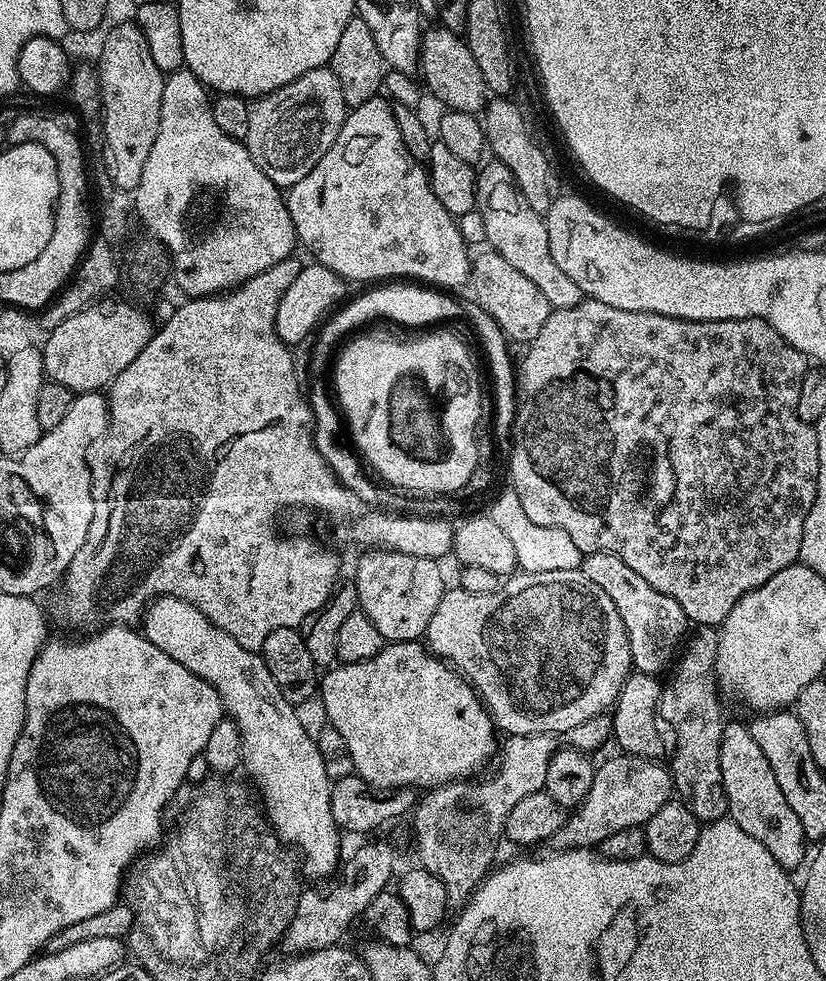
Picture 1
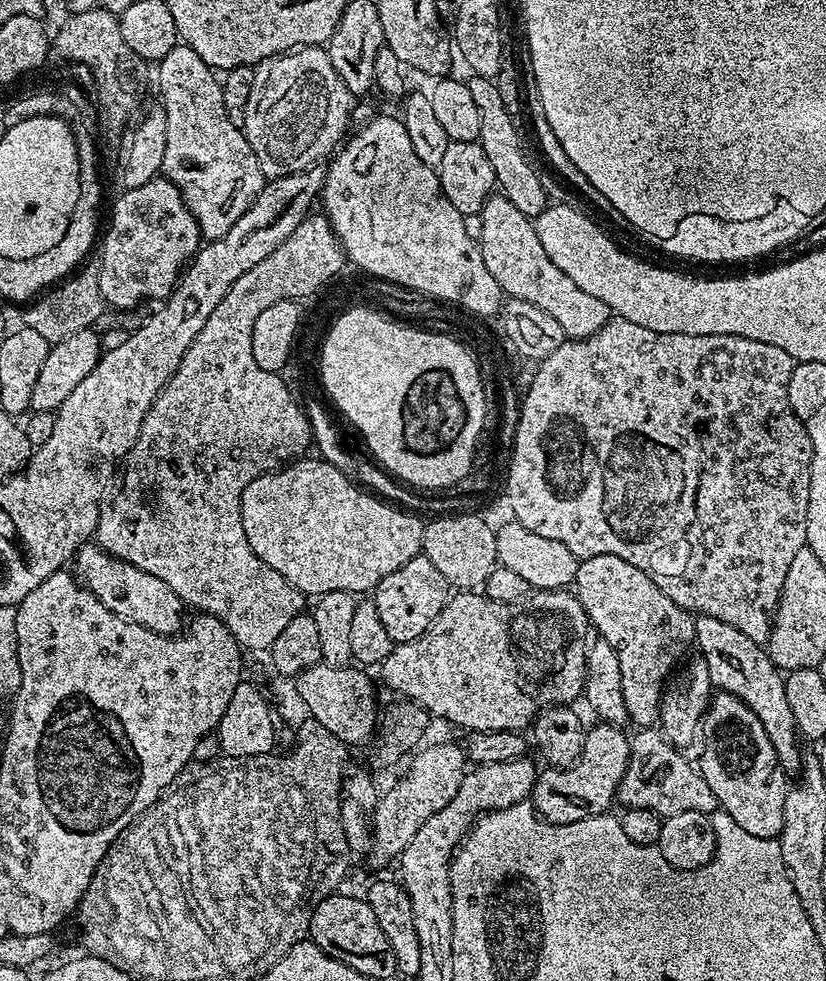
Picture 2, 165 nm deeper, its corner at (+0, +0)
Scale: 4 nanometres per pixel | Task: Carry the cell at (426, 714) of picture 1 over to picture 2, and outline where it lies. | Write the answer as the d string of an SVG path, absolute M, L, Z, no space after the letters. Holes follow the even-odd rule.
M321 662L295 677L296 688L298 693L302 694L303 701L309 706L311 719L322 722L322 726L326 726L326 730L330 730L330 734L334 734L348 746L360 744L363 740L371 741L378 728L378 708L376 712L377 685L374 683L374 680L374 685L372 685L371 678L364 672L367 671L361 670L356 666L335 668L334 666Z

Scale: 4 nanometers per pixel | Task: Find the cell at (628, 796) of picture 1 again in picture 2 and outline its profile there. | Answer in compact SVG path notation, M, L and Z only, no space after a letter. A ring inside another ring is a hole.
M659 727L640 728L630 736L630 758L626 766L626 774L622 774L622 782L616 791L616 800L624 808L641 808L654 810L662 818L700 811L712 814L718 805L714 798L714 790L706 786L706 778L699 767L684 757L685 753L664 736Z

